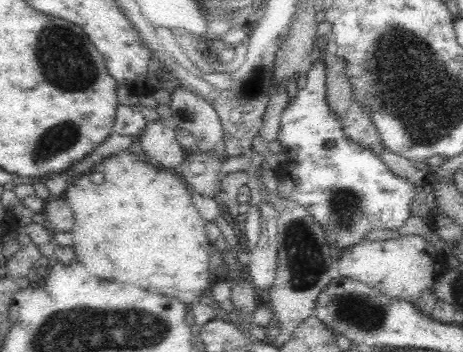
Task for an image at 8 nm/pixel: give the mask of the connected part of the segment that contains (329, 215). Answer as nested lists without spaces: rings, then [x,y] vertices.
[[[320,53],[305,73],[306,86],[298,90],[298,95],[282,111],[277,139],[288,160],[276,168],[276,173],[280,183],[279,197],[304,206],[324,229],[326,240],[343,251],[350,246],[365,243],[364,238],[371,230],[398,231],[407,218],[412,216],[410,206],[417,187],[410,180],[392,174],[372,149],[344,135],[343,117],[336,111],[330,111],[330,104],[326,99],[326,74],[326,62]]]

